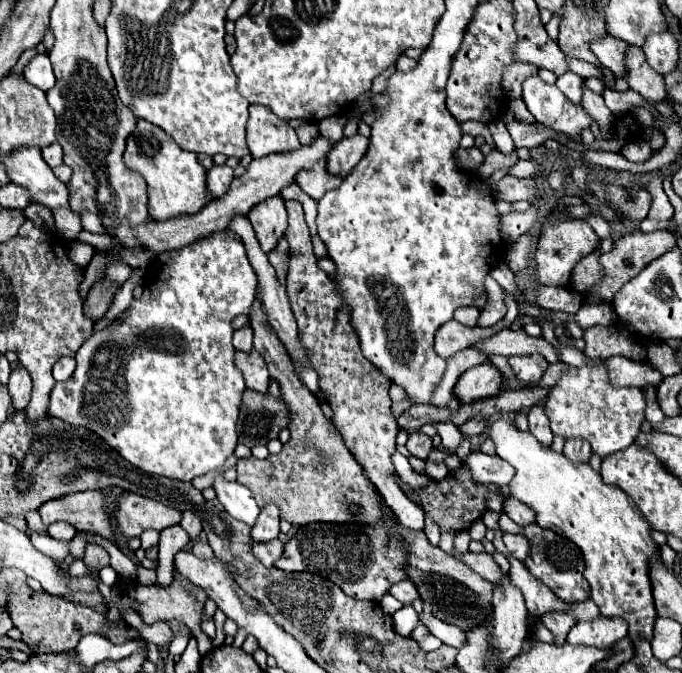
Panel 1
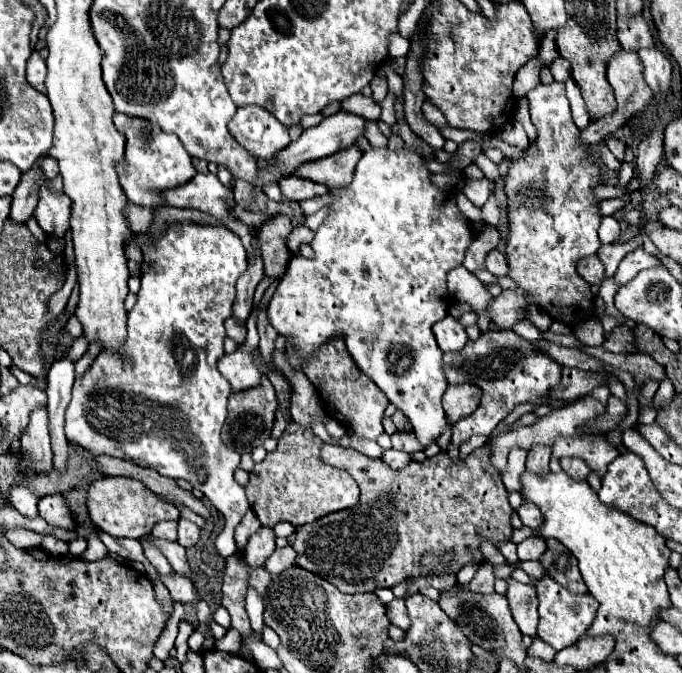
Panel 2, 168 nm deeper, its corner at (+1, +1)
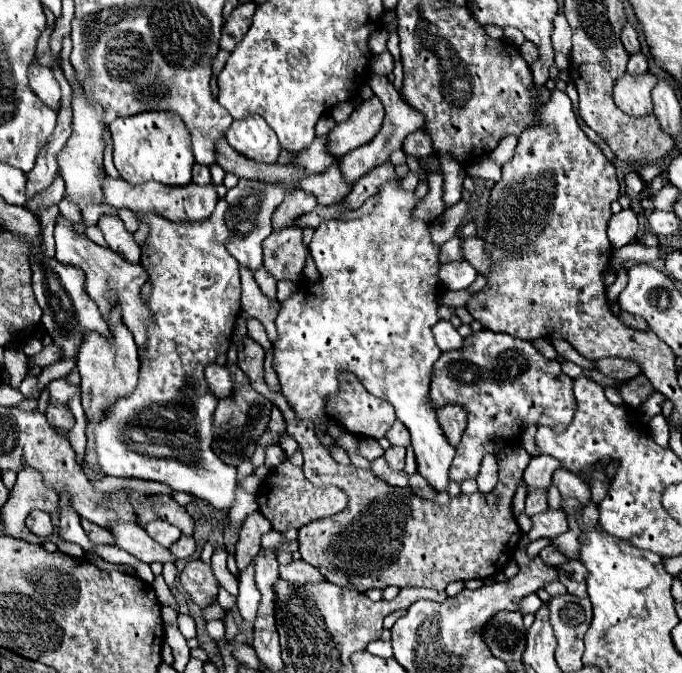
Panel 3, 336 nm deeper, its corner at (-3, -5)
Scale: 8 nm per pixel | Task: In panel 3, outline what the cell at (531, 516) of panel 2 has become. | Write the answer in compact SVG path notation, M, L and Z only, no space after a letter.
M548 509L536 517L532 517L532 529L526 533L526 539L528 541L536 541L540 537L558 537L562 533L568 531L568 521L566 521L566 515L562 511L554 511L554 509Z

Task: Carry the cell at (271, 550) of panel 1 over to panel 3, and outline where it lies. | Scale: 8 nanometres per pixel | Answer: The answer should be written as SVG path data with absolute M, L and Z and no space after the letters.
M292 561L290 565L280 567L280 579L294 583L294 585L306 585L306 583L320 583L326 581L324 575L320 575L318 569L312 565L306 565L306 561Z

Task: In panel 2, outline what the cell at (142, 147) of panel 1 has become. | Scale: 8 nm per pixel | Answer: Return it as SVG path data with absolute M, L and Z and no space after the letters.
M116 113L114 125L118 127L118 131L126 135L124 161L118 165L118 175L122 181L122 189L126 191L126 197L134 205L144 205L152 209L164 207L166 201L162 199L162 193L188 183L196 175L188 151L182 147L176 135L164 133L160 127L152 125L150 121Z

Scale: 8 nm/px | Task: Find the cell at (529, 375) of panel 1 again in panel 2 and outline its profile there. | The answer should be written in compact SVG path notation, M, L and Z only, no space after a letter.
M488 331L482 333L478 341L468 341L464 349L458 353L444 353L444 373L448 383L472 383L482 387L482 401L478 409L460 419L452 427L452 443L460 445L462 441L470 439L472 435L490 435L498 423L512 411L518 403L530 403L538 401L542 403L542 397L560 381L562 367L558 367L556 361L550 361L544 353L534 353L530 349L530 343L522 337L518 337L514 331Z

